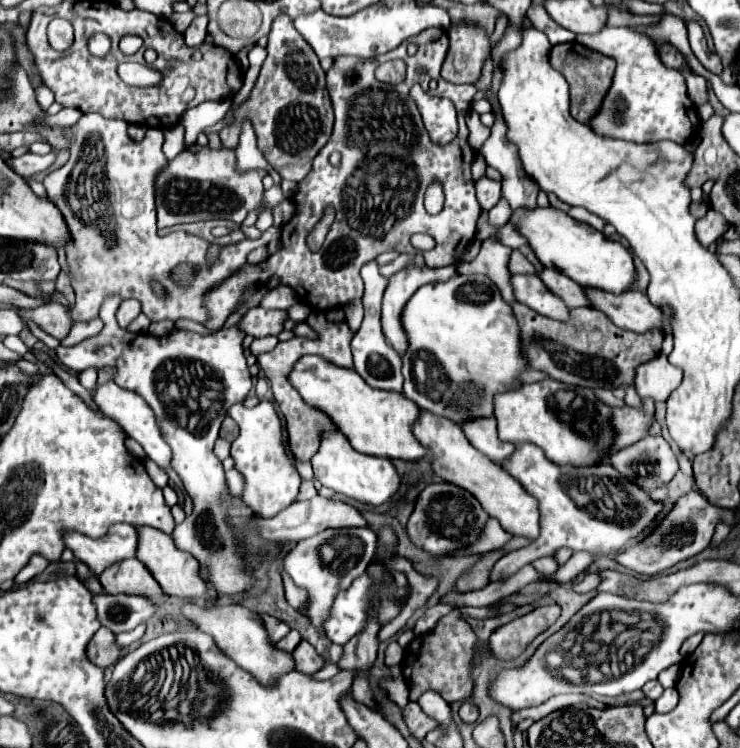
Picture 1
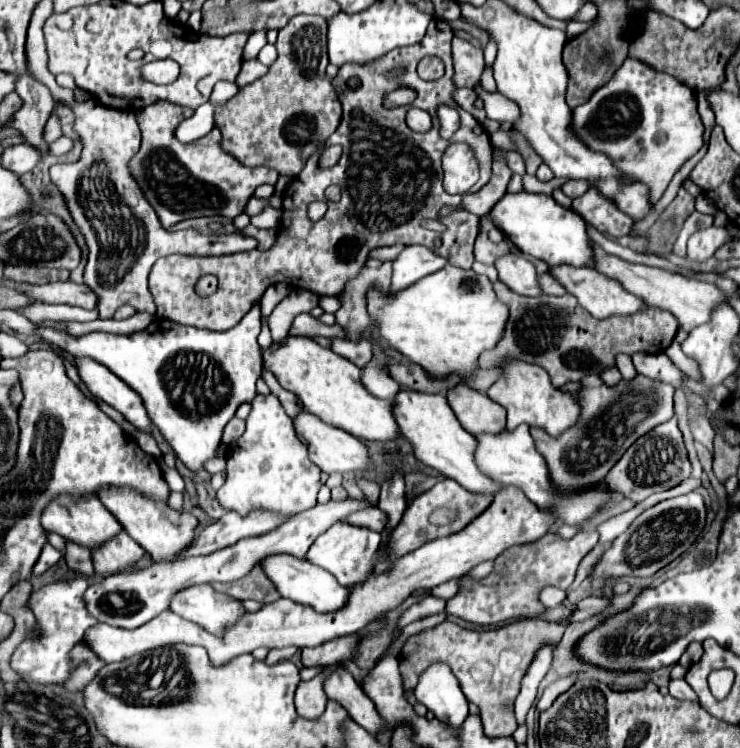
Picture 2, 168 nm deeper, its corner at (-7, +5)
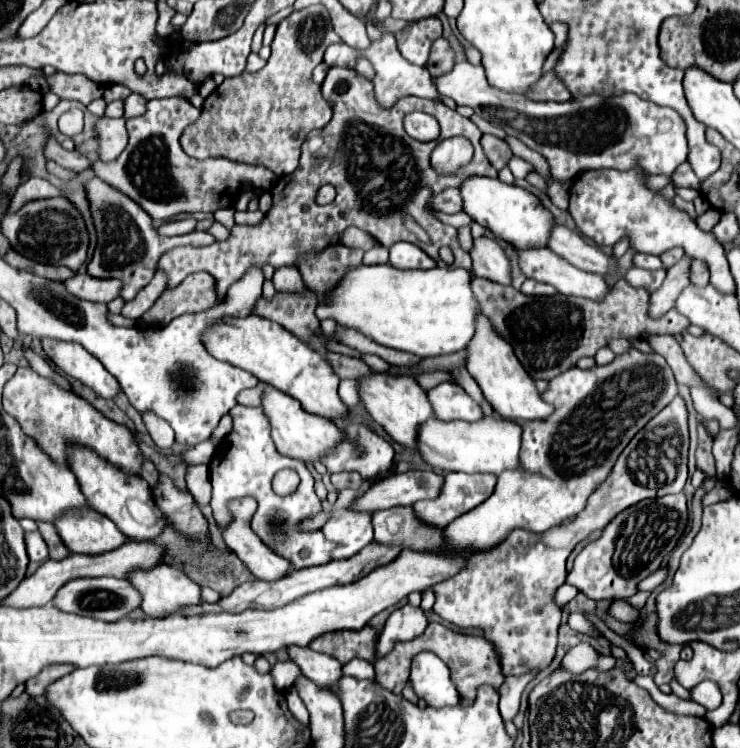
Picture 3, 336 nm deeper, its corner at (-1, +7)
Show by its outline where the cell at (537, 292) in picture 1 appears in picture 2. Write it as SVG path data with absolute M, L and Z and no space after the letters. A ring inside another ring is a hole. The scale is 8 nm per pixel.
M510 252L510 254L500 256L494 262L494 266L498 270L498 280L504 282L512 292L522 294L522 296L540 296L542 294L538 286L536 268L526 258Z

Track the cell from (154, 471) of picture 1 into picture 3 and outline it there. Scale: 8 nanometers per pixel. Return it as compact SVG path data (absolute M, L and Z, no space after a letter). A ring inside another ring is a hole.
M146 412L142 414L144 422L146 422L146 428L154 440L154 444L160 448L160 450L168 450L172 444L174 444L174 430L170 428L168 422L164 422L162 418Z

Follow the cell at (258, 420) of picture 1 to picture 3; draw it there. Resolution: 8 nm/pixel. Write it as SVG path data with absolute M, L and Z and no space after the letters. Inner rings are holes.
M238 404L236 408L230 410L230 414L234 418L232 432L216 446L216 452L210 460L212 498L220 498L220 500L210 502L212 512L214 512L214 504L216 504L214 514L220 514L218 502L222 502L226 506L230 500L250 496L258 502L258 510L254 512L254 516L250 520L250 528L254 528L254 532L260 536L260 540L266 546L270 546L278 556L290 560L296 570L326 564L330 560L330 552L332 552L334 544L328 542L322 536L322 532L300 532L296 528L296 524L302 518L314 516L316 512L322 510L320 500L314 492L314 478L312 478L310 470L306 468L304 462L292 460L292 458L288 458L288 456L284 456L276 450L276 446L270 438L268 416L264 416L262 406L252 408L252 406L240 406ZM282 468L294 468L300 474L300 486L290 496L278 496L278 494L274 494L274 490L270 486L274 474Z

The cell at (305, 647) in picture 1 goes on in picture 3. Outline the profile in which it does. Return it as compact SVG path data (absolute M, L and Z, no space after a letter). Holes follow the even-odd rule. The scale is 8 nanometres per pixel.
M364 626L356 632L330 632L312 640L312 650L334 656L342 664L350 662L352 658L362 658L374 662L376 654L376 640L378 634L374 628Z

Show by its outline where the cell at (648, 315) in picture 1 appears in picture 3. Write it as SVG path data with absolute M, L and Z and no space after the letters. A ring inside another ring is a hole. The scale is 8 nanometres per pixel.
M550 248L518 250L518 254L520 254L520 268L526 274L526 278L552 284L564 296L600 302L610 292L610 286L604 282L602 276L578 270L576 266L568 264L568 260L556 256Z

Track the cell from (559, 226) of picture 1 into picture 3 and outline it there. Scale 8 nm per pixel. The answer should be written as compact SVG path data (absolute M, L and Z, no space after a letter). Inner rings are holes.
M472 176L464 180L464 184L460 186L460 192L464 198L464 212L474 222L488 228L496 238L510 242L516 250L548 246L550 232L556 222L552 212L544 208L542 202L532 192L520 186L504 184L498 178L486 178L486 176Z

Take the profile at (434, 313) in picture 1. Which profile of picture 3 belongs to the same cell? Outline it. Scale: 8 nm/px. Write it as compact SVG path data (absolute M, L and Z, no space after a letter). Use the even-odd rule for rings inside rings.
M390 264L358 266L316 308L318 320L334 318L356 328L382 346L412 352L418 358L442 356L464 350L476 332L478 304L464 268L398 270Z

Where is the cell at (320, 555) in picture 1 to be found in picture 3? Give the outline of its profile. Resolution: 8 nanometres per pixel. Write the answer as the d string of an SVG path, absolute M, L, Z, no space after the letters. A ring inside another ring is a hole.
M364 482L360 490L342 490L336 504L329 503L327 499L321 501L323 509L330 509L332 513L332 518L322 528L326 540L332 540L336 544L336 550L332 550L332 560L350 558L368 542L372 542L370 514L350 512L346 508L352 498L356 498L360 492L366 492L370 486L372 482Z

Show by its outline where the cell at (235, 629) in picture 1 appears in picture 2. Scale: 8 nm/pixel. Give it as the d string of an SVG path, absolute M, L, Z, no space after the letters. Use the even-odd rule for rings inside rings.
M196 584L176 592L168 610L212 634L224 634L224 630L244 614L244 608L236 598L216 592L210 584Z

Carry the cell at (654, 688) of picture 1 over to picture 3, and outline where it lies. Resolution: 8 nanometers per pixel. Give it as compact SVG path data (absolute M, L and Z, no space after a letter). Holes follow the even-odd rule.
M704 680L698 686L694 686L690 690L690 700L702 704L708 710L714 710L722 704L722 694L720 694L720 686L714 680Z

